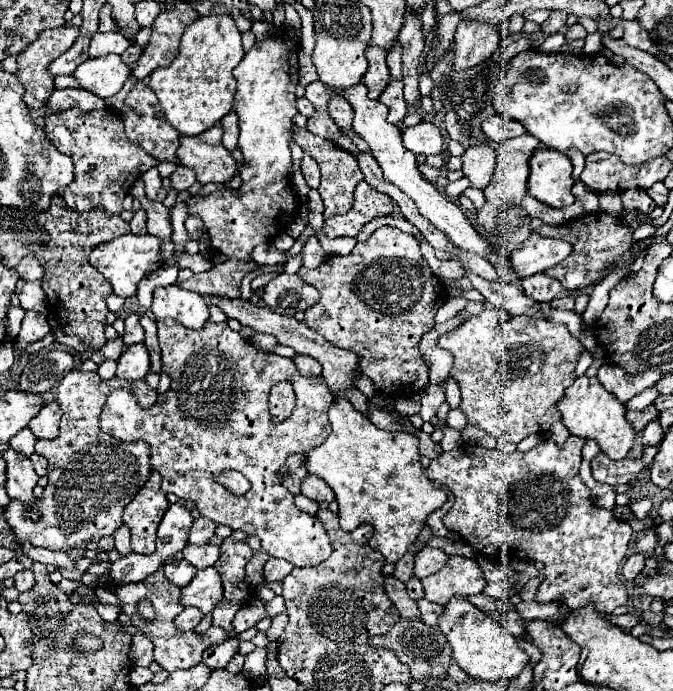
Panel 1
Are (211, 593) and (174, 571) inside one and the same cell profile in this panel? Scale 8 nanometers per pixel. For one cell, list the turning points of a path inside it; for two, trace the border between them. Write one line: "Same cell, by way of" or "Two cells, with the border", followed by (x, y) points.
Two cells, with the border (180, 589), (183, 586), (189, 584), (189, 582), (191, 582), (191, 580), (195, 577), (195, 574), (198, 571)

